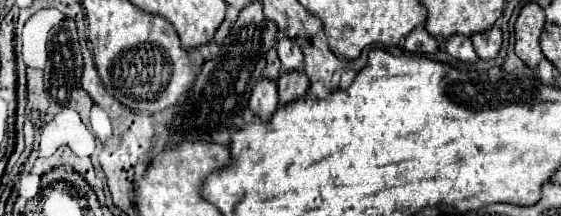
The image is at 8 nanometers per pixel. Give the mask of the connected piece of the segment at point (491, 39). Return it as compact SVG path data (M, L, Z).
M493 25L491 29L487 29L487 33L475 33L471 41L473 41L473 47L475 47L477 55L479 55L483 61L489 61L489 59L493 59L493 57L499 53L499 49L501 49L501 41L503 41L501 29L499 29L497 25Z

